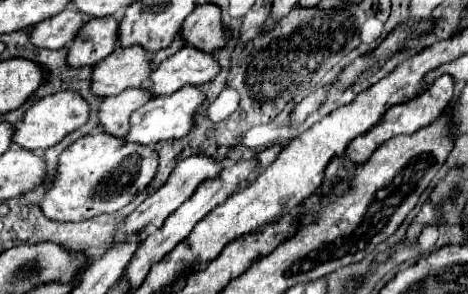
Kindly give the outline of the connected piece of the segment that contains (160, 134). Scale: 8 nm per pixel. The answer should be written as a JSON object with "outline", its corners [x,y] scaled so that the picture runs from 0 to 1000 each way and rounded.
{"outline":[[[391,296],[370,323],[318,337],[318,350],[284,378],[276,446],[263,473],[276,486],[301,486],[301,493],[331,493],[353,473],[387,473],[412,432],[412,391],[429,364],[434,337],[438,337],[438,316],[425,296]]]}

